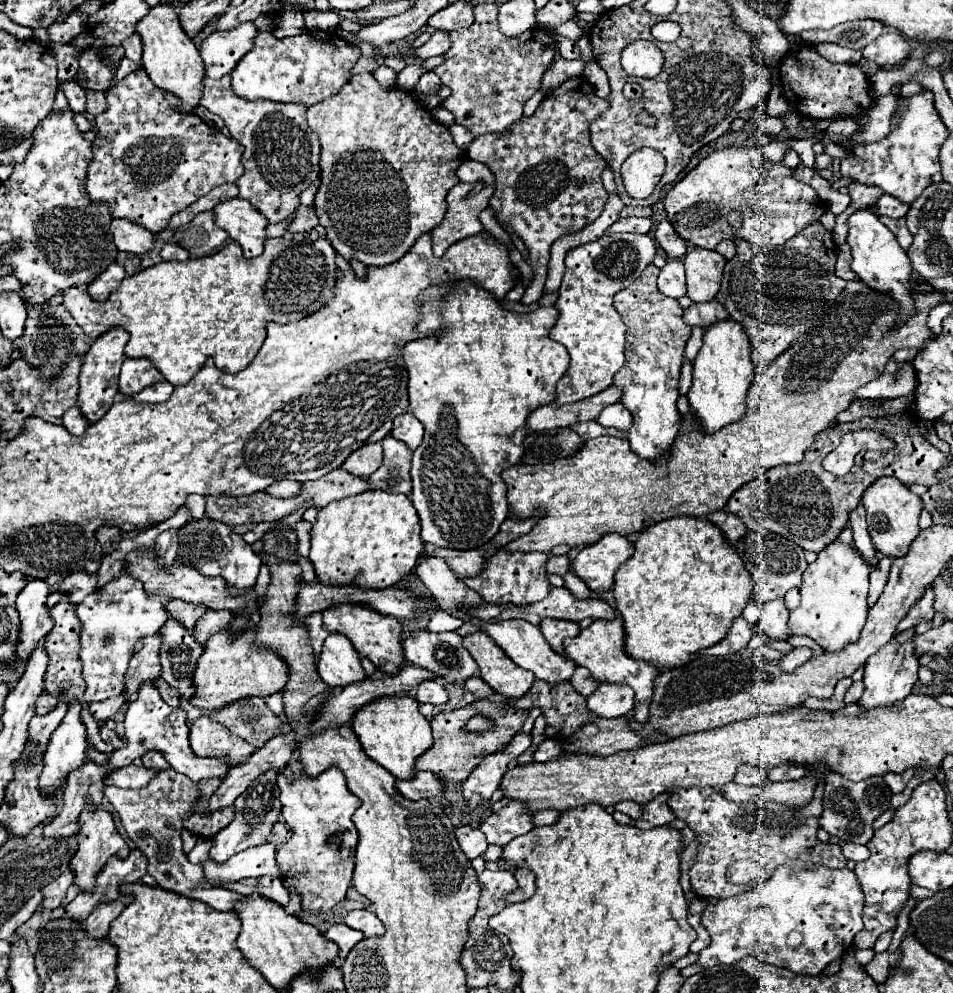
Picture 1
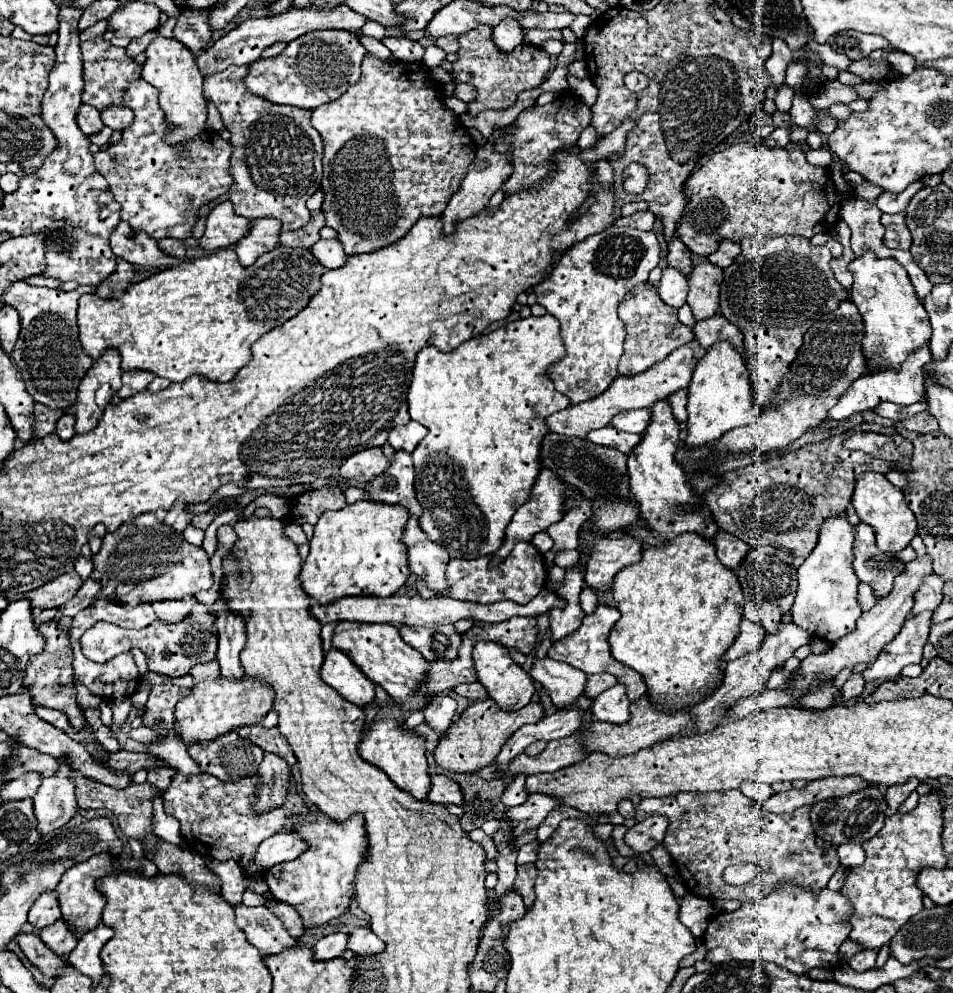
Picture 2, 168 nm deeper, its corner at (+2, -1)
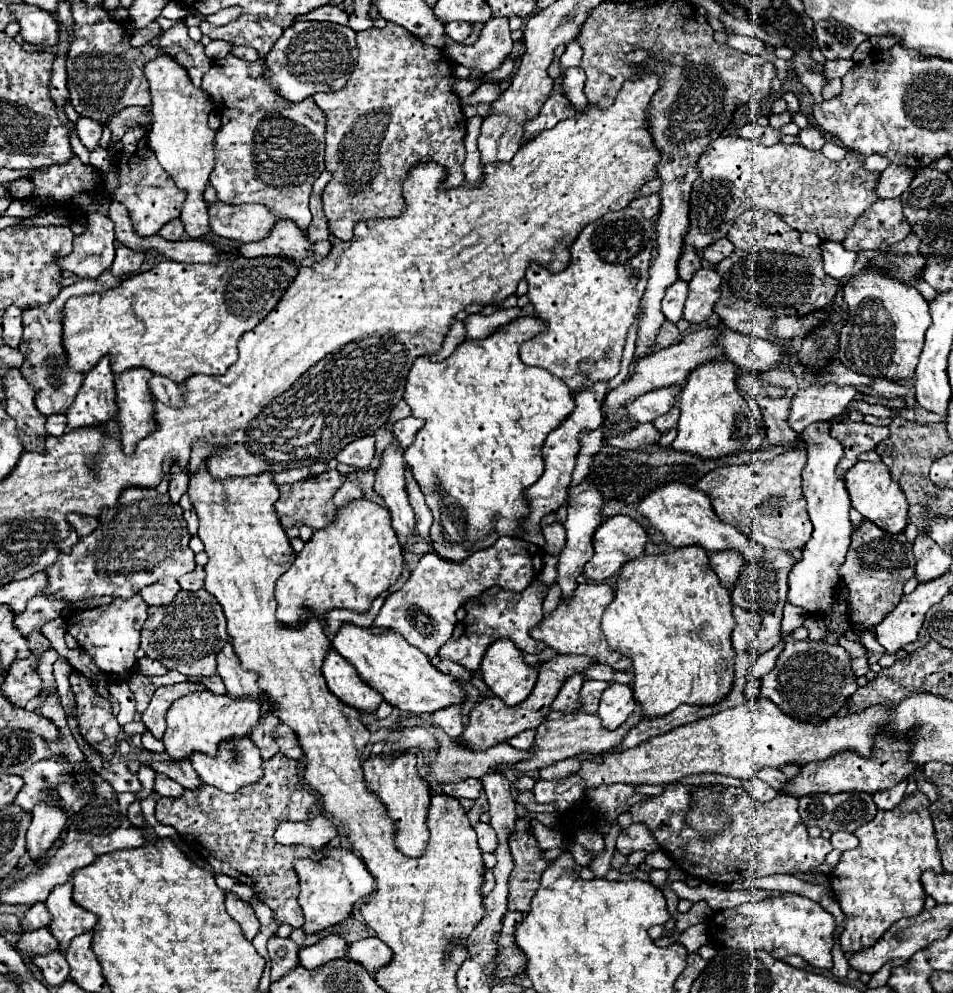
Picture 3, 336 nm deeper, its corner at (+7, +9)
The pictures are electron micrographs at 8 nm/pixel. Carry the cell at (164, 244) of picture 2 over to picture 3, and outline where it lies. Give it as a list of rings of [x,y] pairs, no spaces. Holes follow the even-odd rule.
[[[176,218],[176,220],[168,222],[166,226],[162,226],[162,230],[160,230],[158,234],[160,234],[162,238],[166,238],[166,240],[180,240],[182,234],[184,234],[184,224]]]

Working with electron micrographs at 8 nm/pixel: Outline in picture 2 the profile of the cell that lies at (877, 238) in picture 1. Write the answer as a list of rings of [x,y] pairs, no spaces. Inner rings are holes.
[[[867,248],[851,262],[851,274],[851,300],[865,322],[863,354],[867,358],[867,366],[871,374],[887,368],[899,370],[907,354],[931,338],[931,324],[923,302],[917,298],[905,268],[895,258],[877,258],[875,252]]]

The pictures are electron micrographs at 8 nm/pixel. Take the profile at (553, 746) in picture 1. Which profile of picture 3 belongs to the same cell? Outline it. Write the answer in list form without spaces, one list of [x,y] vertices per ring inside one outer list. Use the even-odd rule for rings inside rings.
[[[526,730],[526,732],[510,738],[508,742],[510,742],[510,746],[514,746],[518,750],[526,750],[526,748],[530,748],[534,744],[534,730]]]

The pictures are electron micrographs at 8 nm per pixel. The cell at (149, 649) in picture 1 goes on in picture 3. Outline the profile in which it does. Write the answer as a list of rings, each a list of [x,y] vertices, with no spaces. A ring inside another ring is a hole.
[[[200,588],[198,592],[180,590],[178,596],[166,606],[150,606],[148,620],[142,628],[140,648],[148,658],[162,662],[168,670],[178,670],[186,676],[214,676],[216,654],[230,636],[226,632],[226,618],[218,600]]]

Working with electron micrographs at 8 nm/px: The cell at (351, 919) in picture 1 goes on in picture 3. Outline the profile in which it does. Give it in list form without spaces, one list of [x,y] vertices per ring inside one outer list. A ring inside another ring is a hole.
[[[376,936],[354,942],[348,948],[348,952],[350,952],[348,958],[356,964],[362,964],[368,972],[376,972],[378,968],[384,968],[392,960],[390,948]]]

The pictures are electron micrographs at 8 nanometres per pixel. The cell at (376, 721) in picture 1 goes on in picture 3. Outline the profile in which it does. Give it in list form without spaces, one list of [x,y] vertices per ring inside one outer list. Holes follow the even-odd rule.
[[[376,756],[364,762],[364,782],[370,792],[374,792],[386,806],[388,816],[396,828],[396,848],[408,858],[418,858],[426,852],[428,844],[428,826],[426,816],[430,808],[430,788],[416,772],[416,756]]]

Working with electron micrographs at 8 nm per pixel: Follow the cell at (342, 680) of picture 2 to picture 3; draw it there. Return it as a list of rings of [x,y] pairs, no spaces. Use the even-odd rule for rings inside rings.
[[[330,650],[330,654],[326,656],[322,674],[326,678],[330,692],[342,704],[356,708],[358,712],[372,714],[378,710],[380,702],[384,700],[378,692],[374,692],[374,688],[364,684],[356,668],[346,658],[342,658],[336,650]]]

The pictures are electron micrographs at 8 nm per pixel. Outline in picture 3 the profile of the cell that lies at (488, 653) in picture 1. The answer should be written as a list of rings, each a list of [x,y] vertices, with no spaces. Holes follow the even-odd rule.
[[[502,638],[486,650],[480,672],[486,686],[498,698],[502,698],[508,706],[516,706],[530,696],[538,670],[524,662],[522,650]]]

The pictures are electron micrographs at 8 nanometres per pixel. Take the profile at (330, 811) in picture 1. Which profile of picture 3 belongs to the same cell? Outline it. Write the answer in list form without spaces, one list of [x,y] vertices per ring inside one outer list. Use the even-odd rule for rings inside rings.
[[[324,846],[326,858],[322,862],[296,860],[294,868],[300,878],[300,906],[304,910],[304,932],[316,934],[334,924],[346,922],[354,904],[374,892],[374,876],[366,870],[366,864],[350,850],[342,846]]]

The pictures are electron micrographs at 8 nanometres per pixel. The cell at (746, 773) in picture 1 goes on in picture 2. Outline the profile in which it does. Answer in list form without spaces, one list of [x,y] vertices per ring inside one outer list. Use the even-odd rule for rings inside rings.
[[[743,782],[743,786],[739,786],[739,790],[747,798],[751,798],[751,800],[755,800],[759,804],[767,802],[767,798],[773,794],[773,788],[769,784],[761,784],[761,782]]]

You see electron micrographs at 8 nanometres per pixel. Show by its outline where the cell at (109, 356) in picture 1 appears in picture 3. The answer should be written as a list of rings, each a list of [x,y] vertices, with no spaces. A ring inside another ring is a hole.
[[[104,356],[86,374],[78,396],[66,410],[66,418],[68,430],[106,424],[106,420],[118,420],[114,404],[114,372],[110,370],[108,356]]]

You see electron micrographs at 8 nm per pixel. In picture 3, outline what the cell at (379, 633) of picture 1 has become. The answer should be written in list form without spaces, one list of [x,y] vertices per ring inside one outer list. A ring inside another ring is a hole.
[[[346,624],[336,634],[332,646],[340,656],[344,656],[350,664],[354,664],[362,680],[370,688],[380,692],[382,698],[394,708],[412,714],[422,712],[432,714],[436,710],[462,704],[466,700],[466,692],[460,688],[460,684],[452,676],[438,672],[432,666],[430,658],[426,658],[418,648],[410,646],[400,634],[386,632],[376,636],[368,628]]]

